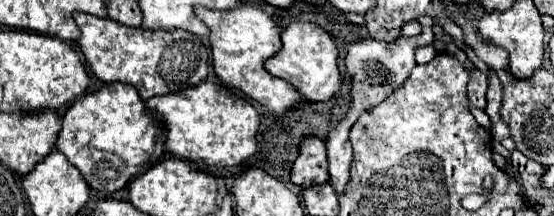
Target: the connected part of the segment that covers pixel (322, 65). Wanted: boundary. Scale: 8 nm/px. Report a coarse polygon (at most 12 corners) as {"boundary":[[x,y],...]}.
{"boundary":[[315,23],[281,33],[265,61],[307,101],[329,101],[341,83],[337,47]]}

